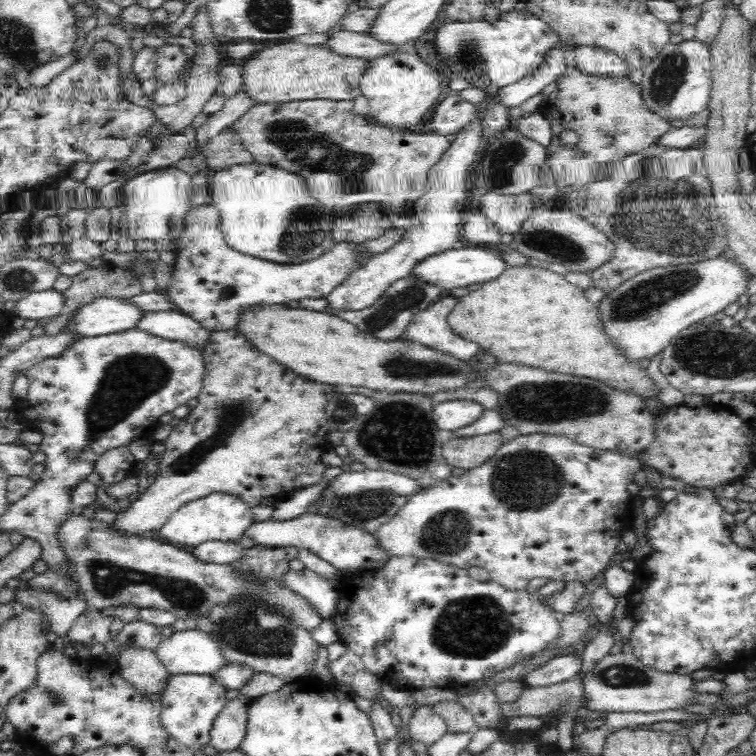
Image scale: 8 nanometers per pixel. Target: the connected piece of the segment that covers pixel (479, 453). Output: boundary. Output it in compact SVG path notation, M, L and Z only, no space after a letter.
M499 432L488 436L458 437L446 440L442 454L446 463L458 472L484 464L504 444Z

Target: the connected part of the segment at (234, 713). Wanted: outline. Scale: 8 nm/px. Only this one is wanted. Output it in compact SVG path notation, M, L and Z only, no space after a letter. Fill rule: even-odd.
M239 696L228 701L221 713L214 719L211 730L211 744L218 752L239 750L247 731L248 711L251 698Z

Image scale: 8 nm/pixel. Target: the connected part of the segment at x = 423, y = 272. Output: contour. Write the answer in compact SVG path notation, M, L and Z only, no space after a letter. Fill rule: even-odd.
M457 245L455 248L426 257L414 267L413 275L431 282L443 290L451 291L453 288L464 288L470 284L487 283L498 278L508 267L500 256L500 246L492 245Z

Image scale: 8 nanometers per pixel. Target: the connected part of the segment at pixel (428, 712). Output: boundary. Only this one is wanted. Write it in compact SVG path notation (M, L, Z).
M430 705L419 706L408 725L410 736L414 741L424 742L427 746L434 744L447 733L447 724Z

